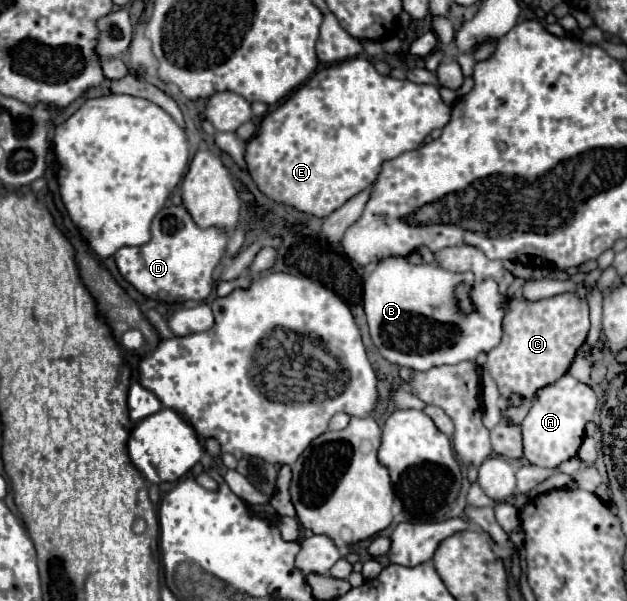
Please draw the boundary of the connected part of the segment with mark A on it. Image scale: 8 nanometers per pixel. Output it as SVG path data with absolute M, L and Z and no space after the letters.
M569 373L541 387L527 417L519 425L523 437L523 457L539 467L559 467L563 461L575 457L585 437L585 425L595 417L595 411L597 395L593 385L573 379Z

